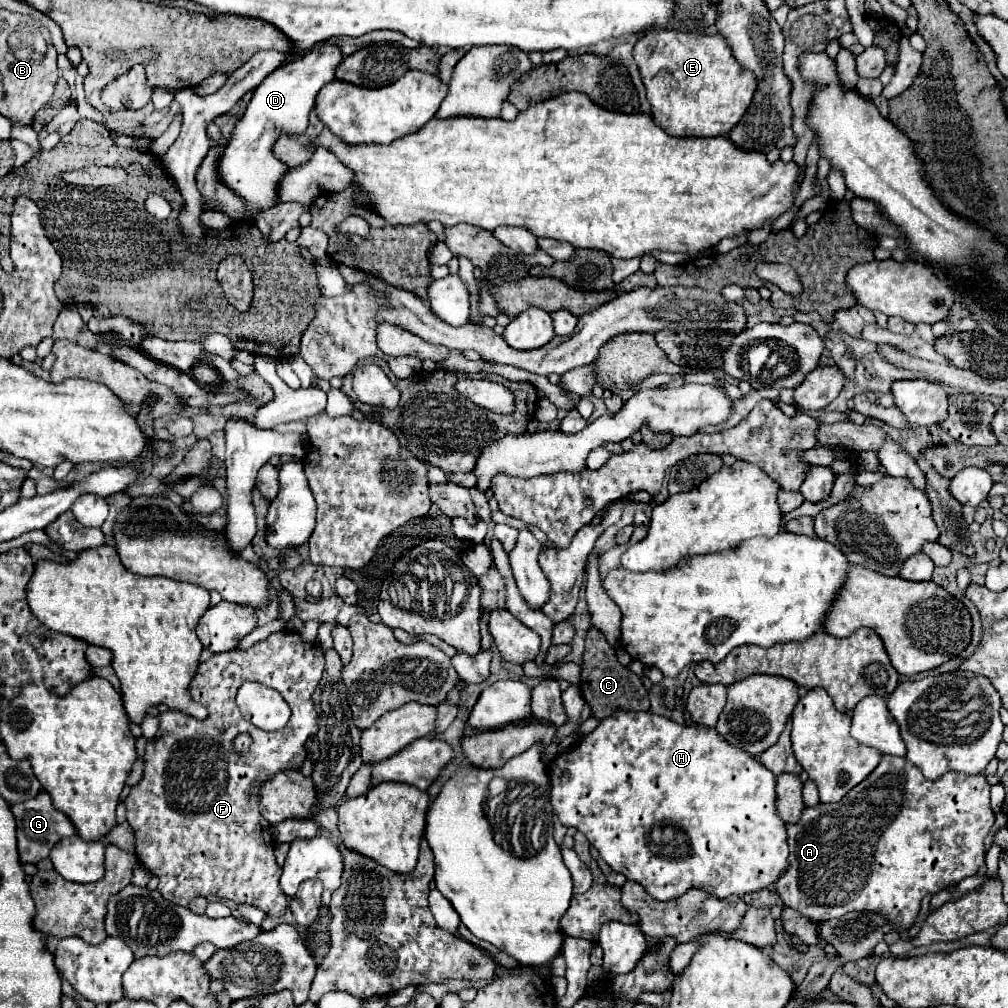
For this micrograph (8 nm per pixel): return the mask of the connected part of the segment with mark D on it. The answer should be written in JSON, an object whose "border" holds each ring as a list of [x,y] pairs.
{"border":[[[325,46],[317,52],[303,56],[297,62],[289,62],[289,64],[283,64],[281,68],[275,68],[253,90],[253,98],[247,104],[245,114],[233,126],[231,138],[221,158],[217,160],[219,182],[225,184],[229,190],[233,190],[241,198],[247,210],[241,222],[253,222],[259,214],[281,204],[279,184],[291,168],[283,164],[283,160],[273,152],[273,148],[283,134],[295,136],[307,130],[315,96],[323,84],[335,78],[335,68],[341,60],[343,56],[337,48]]]}

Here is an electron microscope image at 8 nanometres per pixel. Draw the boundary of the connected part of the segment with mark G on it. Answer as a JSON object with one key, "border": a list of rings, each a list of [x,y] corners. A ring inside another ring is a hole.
{"border":[[[41,790],[33,800],[13,804],[11,810],[17,820],[17,848],[19,848],[21,862],[37,864],[39,860],[49,856],[49,852],[57,844],[57,840],[75,834],[71,820],[65,814],[61,814],[59,810],[55,810],[55,806],[51,804],[51,796],[45,790]]]}

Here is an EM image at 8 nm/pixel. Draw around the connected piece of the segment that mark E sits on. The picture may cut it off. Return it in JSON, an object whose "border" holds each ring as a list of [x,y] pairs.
{"border":[[[649,32],[649,36],[637,40],[633,58],[647,88],[653,120],[673,138],[711,138],[727,134],[745,116],[757,92],[757,78],[735,60],[721,34],[709,36],[709,40],[693,40],[693,36],[681,36],[681,32]]]}

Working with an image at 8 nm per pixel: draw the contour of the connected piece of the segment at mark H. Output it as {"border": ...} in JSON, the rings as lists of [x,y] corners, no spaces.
{"border":[[[617,710],[613,716],[607,720],[601,720],[599,726],[583,736],[577,746],[567,748],[565,752],[559,752],[553,762],[549,764],[549,778],[551,778],[551,806],[553,806],[553,816],[567,828],[577,828],[593,848],[599,850],[601,858],[617,872],[625,874],[627,880],[639,882],[653,898],[657,900],[671,900],[673,896],[681,896],[689,888],[701,888],[717,898],[727,898],[727,896],[743,896],[747,892],[757,892],[763,890],[771,884],[777,882],[779,874],[787,868],[787,834],[785,834],[785,824],[777,816],[775,810],[775,774],[769,772],[757,758],[749,756],[745,750],[731,746],[725,742],[715,728],[705,728],[705,726],[681,726],[665,716],[653,714],[653,712],[627,712],[627,710]]]}

